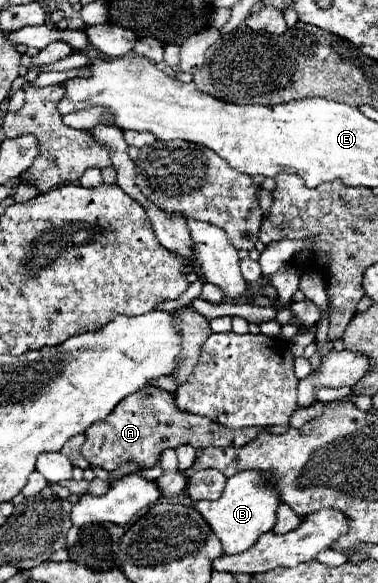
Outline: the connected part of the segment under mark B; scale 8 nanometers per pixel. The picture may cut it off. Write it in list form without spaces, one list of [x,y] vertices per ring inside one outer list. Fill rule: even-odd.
[[[239,472],[227,480],[223,496],[215,502],[193,502],[193,508],[207,520],[215,536],[219,536],[225,554],[239,554],[249,550],[257,538],[275,526],[275,514],[279,506],[279,494],[259,472]]]

